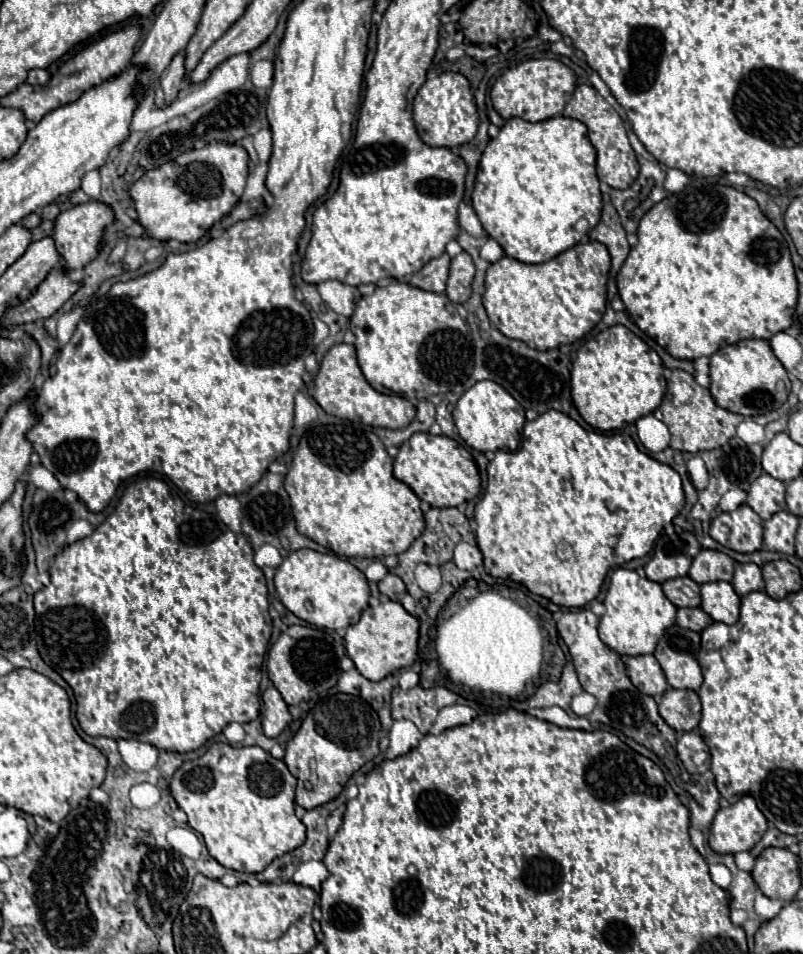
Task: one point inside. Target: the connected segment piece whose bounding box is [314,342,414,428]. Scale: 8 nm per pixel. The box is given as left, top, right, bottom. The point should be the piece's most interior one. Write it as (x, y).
(340, 388)

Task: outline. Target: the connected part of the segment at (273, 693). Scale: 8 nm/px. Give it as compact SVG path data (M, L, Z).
M270 686L262 694L262 702L264 702L264 708L262 708L264 734L270 738L276 738L286 728L286 724L292 720L292 716L288 712L288 706L282 700L280 692L274 686Z

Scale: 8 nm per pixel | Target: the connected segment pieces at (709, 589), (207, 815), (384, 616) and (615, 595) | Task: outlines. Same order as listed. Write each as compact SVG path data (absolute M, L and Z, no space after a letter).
M708 582L702 584L702 610L714 620L724 624L738 622L740 598L728 582Z
M214 742L204 756L184 762L170 780L170 792L178 808L188 816L188 824L204 836L210 856L224 868L236 872L262 872L272 860L302 846L306 840L306 828L294 814L294 790L296 778L290 774L282 760L272 758L258 746L232 748L224 742Z
M380 602L362 612L360 620L346 630L346 654L352 658L358 672L368 680L382 680L398 668L414 664L418 654L418 620L410 616L400 602Z
M618 568L612 572L604 606L606 612L600 618L600 626L598 626L600 640L620 656L652 654L664 630L674 624L676 610L678 610L664 596L660 584L650 582L648 578L640 578L634 570L626 570L626 568Z

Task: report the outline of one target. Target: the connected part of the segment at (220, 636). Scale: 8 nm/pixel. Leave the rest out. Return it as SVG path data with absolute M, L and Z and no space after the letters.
M144 476L142 480L132 482L122 492L114 512L94 530L92 536L66 546L58 556L54 556L50 566L50 586L34 594L34 610L38 652L42 660L70 684L76 698L76 720L88 736L108 736L114 740L128 738L148 742L168 752L190 752L200 748L212 736L220 734L226 724L244 724L260 716L260 668L272 634L264 574L254 564L254 550L244 534L232 532L222 520L218 520L216 514L188 506L178 496L172 496L162 478Z

